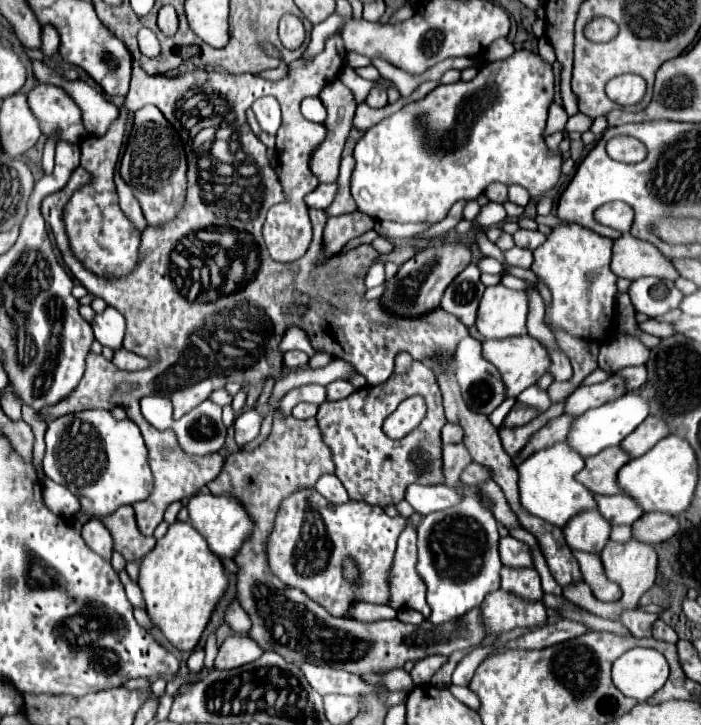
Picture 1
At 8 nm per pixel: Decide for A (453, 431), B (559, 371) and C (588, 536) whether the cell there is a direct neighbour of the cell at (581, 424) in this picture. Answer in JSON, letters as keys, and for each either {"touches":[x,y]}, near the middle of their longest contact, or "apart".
{"A":"apart","B":"apart","C":"apart"}

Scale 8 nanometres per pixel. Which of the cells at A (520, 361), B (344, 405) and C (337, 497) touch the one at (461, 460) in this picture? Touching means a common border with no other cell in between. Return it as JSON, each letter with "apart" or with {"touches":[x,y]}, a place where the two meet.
{"A":"apart","B":{"touches":[442,464]},"C":"apart"}

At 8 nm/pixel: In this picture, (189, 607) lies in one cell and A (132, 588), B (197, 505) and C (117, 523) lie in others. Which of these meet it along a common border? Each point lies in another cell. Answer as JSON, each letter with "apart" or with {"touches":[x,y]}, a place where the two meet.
{"A":{"touches":[141,594]},"B":{"touches":[205,539]},"C":{"touches":[148,551]}}

